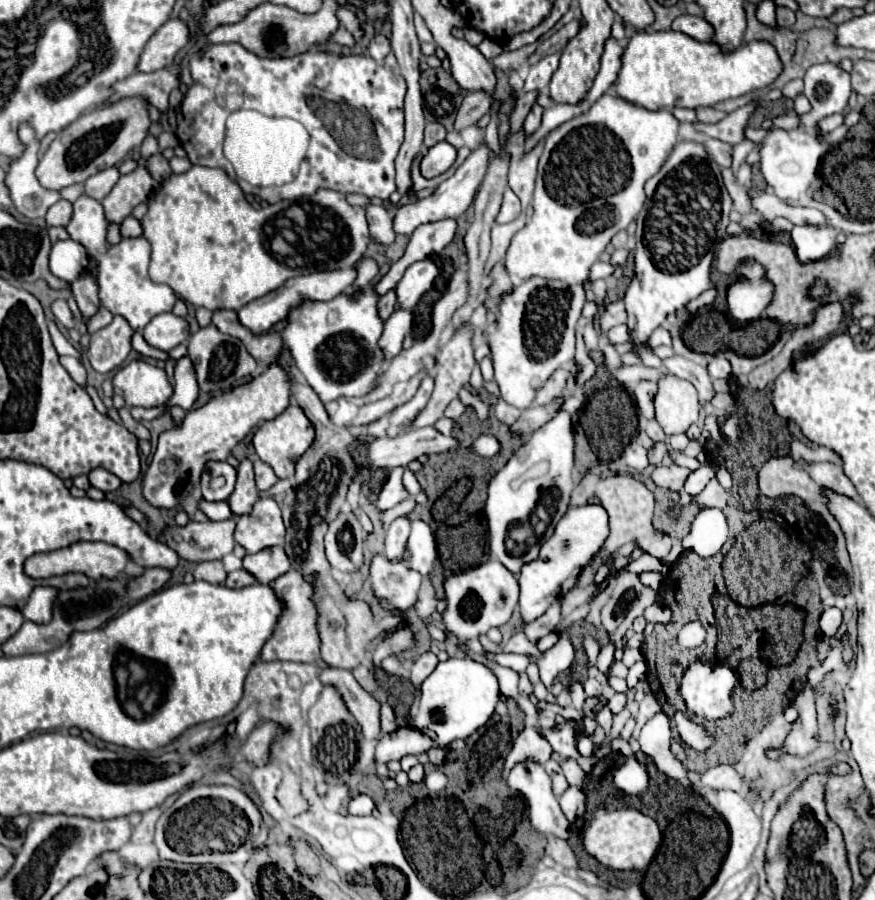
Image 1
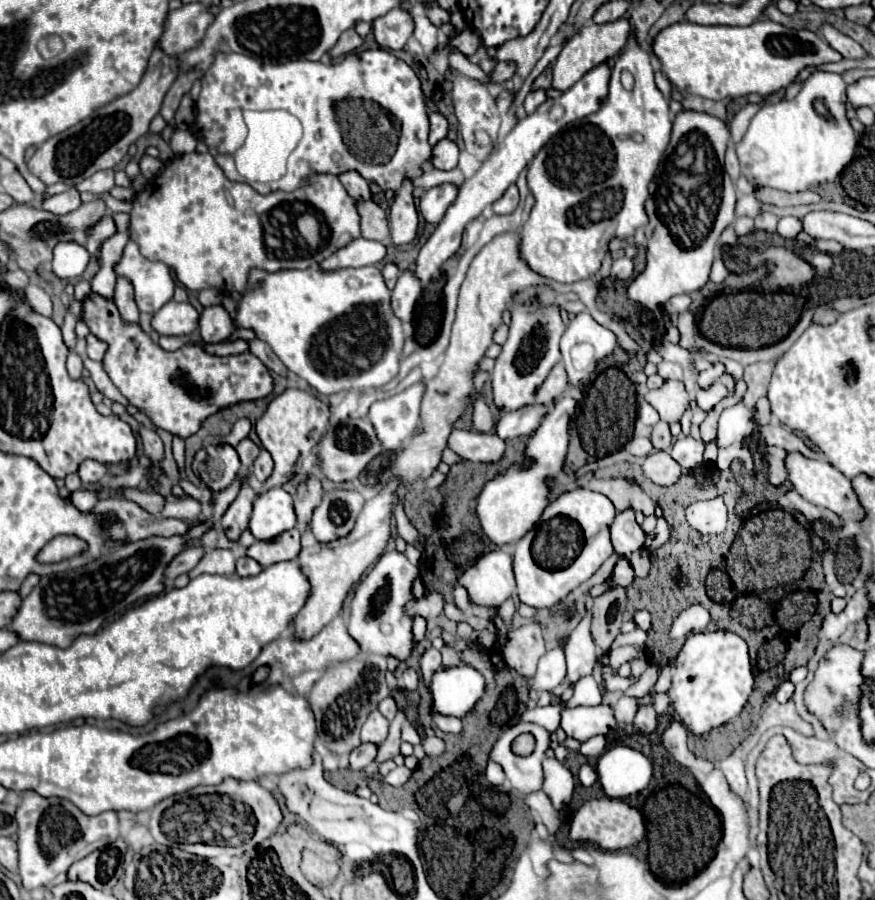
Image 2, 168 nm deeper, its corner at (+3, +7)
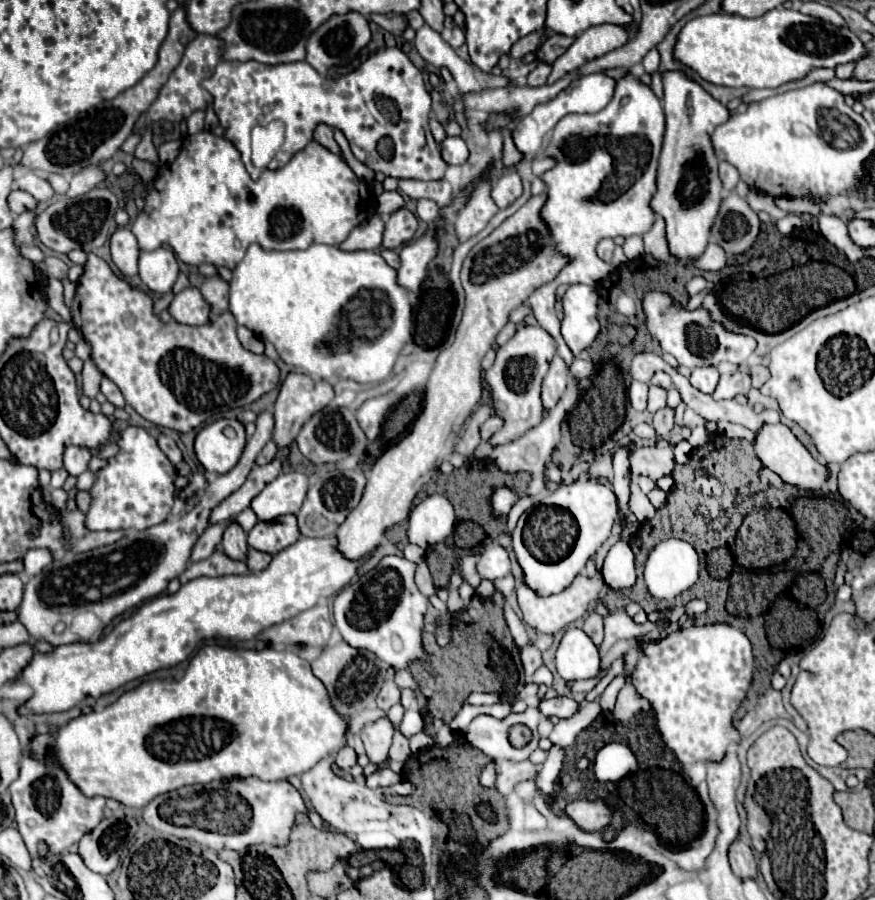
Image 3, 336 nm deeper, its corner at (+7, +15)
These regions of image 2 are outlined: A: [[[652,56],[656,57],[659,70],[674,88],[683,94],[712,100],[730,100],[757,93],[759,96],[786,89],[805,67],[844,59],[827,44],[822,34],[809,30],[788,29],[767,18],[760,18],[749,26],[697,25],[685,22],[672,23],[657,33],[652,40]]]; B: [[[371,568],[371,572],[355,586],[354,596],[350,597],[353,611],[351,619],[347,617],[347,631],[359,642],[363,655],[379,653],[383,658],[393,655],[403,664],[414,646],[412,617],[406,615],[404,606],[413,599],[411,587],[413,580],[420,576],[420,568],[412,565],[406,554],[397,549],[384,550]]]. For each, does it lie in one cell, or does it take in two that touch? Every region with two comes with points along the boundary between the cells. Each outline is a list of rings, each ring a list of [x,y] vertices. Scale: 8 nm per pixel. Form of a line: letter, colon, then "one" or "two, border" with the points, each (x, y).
A: one
B: one

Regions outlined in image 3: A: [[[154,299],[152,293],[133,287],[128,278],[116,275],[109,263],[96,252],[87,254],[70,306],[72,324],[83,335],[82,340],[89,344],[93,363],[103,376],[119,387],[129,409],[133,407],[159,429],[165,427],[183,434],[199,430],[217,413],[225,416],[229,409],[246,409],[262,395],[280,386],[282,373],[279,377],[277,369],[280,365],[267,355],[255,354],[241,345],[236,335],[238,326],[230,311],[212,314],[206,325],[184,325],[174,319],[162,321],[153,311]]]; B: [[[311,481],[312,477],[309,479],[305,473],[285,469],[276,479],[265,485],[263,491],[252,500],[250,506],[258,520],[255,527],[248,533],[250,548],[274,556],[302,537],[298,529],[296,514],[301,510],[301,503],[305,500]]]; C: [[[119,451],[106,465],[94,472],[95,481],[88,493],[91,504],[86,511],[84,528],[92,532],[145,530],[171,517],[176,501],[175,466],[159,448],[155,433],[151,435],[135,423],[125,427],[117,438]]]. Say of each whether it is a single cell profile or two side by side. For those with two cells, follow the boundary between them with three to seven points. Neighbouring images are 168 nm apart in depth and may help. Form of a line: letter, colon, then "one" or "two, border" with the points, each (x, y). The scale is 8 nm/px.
A: one
B: two, border (295, 515), (287, 513), (274, 520), (258, 520)
C: one

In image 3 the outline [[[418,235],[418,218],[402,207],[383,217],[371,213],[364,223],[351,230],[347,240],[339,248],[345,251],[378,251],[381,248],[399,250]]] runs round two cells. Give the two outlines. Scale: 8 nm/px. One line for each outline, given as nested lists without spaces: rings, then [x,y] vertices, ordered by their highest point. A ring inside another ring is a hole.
[[[405,207],[386,216],[384,222],[382,248],[399,250],[418,235],[418,218]]]
[[[371,213],[364,223],[351,230],[347,240],[339,248],[345,251],[378,251],[382,248],[382,237],[385,230],[385,217]]]

